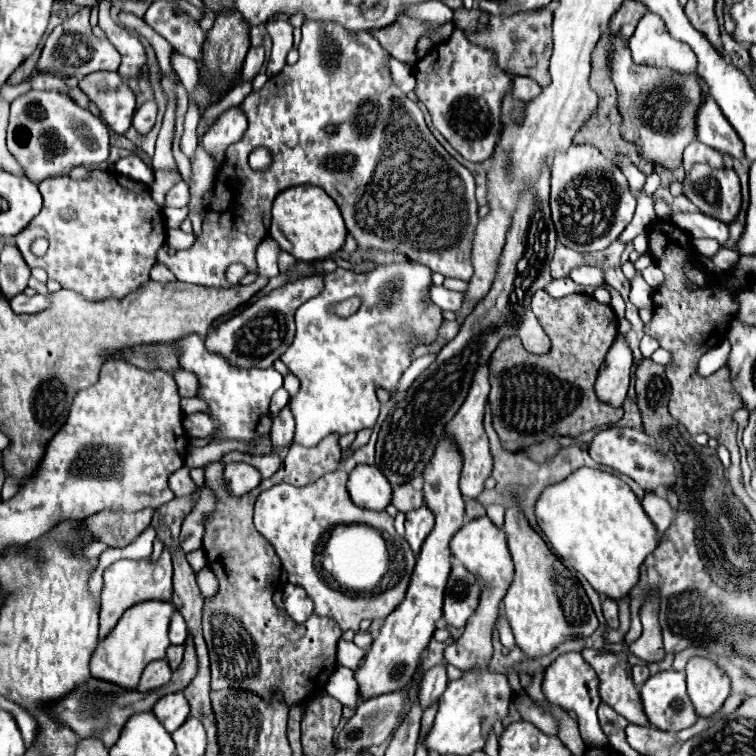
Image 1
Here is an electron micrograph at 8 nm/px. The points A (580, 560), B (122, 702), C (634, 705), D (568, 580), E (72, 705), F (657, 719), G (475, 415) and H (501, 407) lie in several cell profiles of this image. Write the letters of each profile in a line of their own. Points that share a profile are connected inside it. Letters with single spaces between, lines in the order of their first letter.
A
B E
C
D
F
G
H

